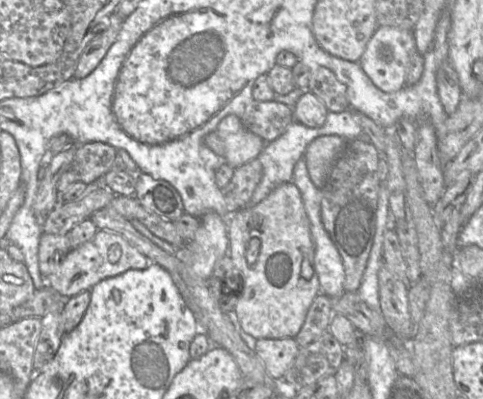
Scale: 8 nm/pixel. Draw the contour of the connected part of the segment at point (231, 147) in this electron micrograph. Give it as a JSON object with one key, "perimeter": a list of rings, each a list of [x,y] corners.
{"perimeter":[[[234,114],[224,117],[215,132],[225,147],[223,161],[232,168],[238,168],[256,159],[264,148],[263,139],[249,131]]]}

